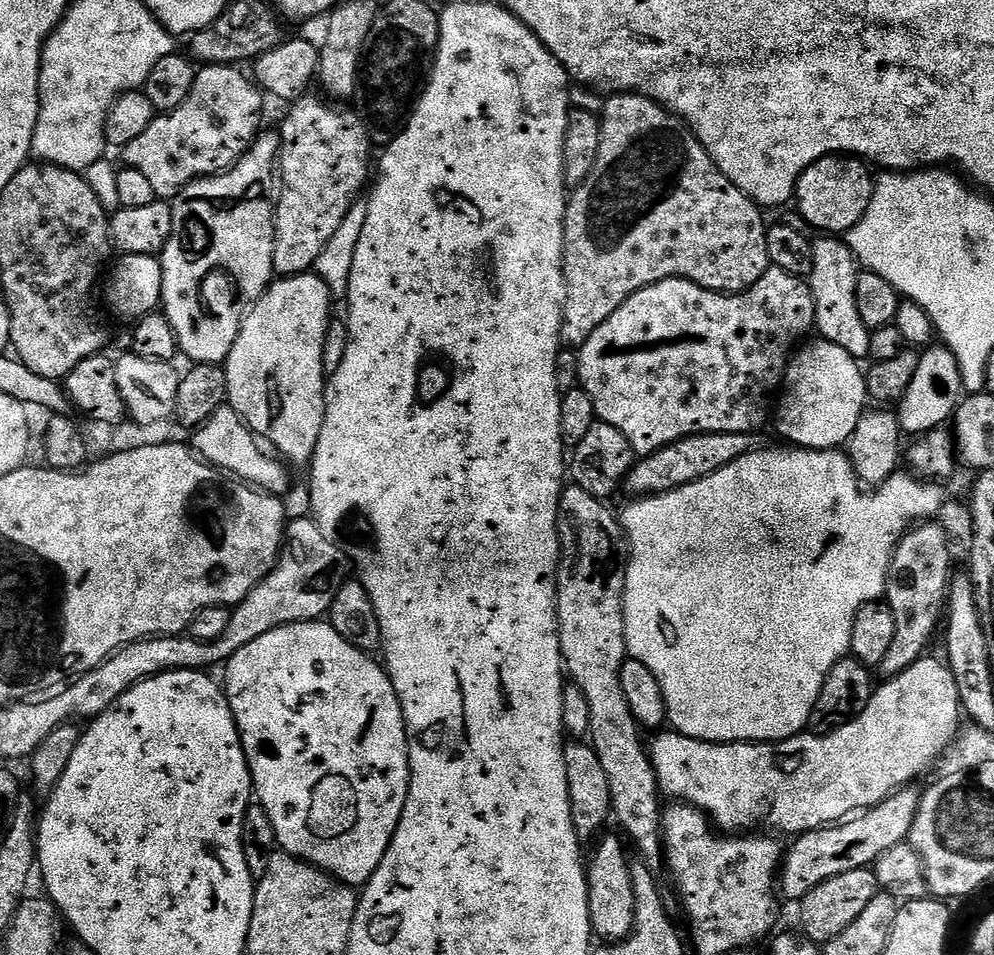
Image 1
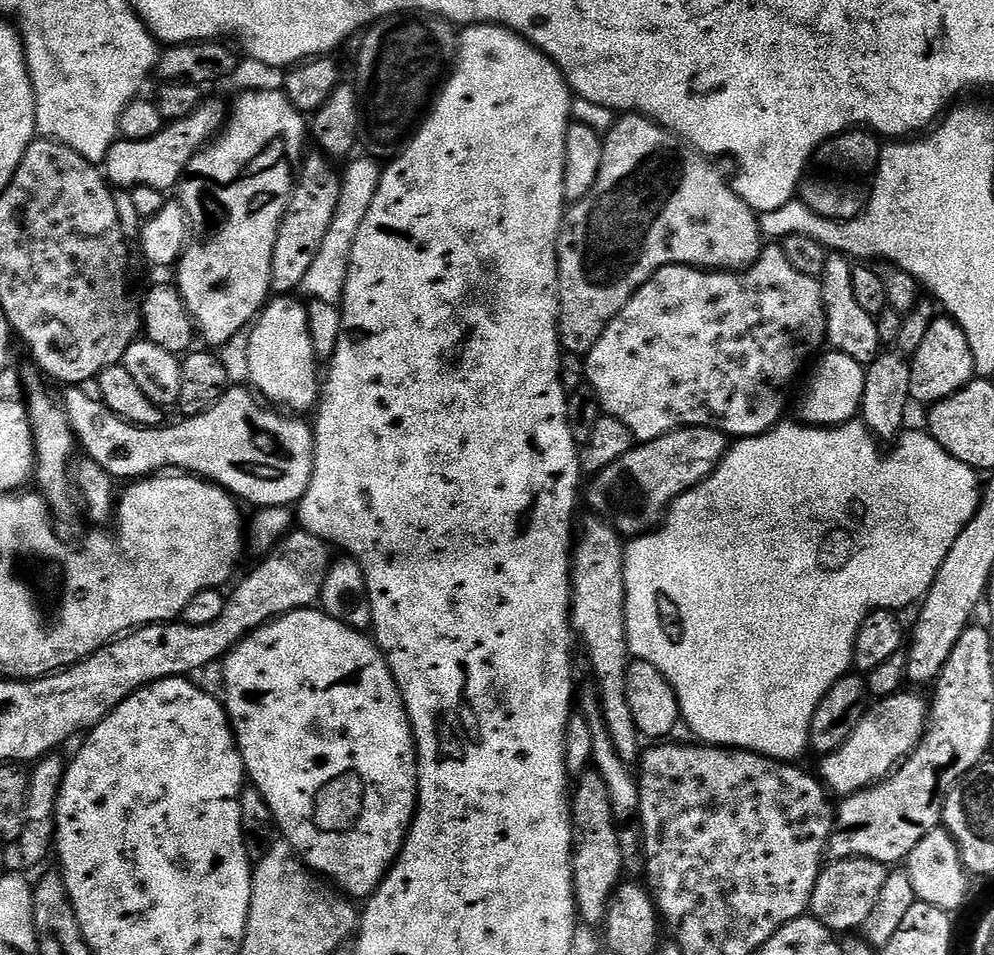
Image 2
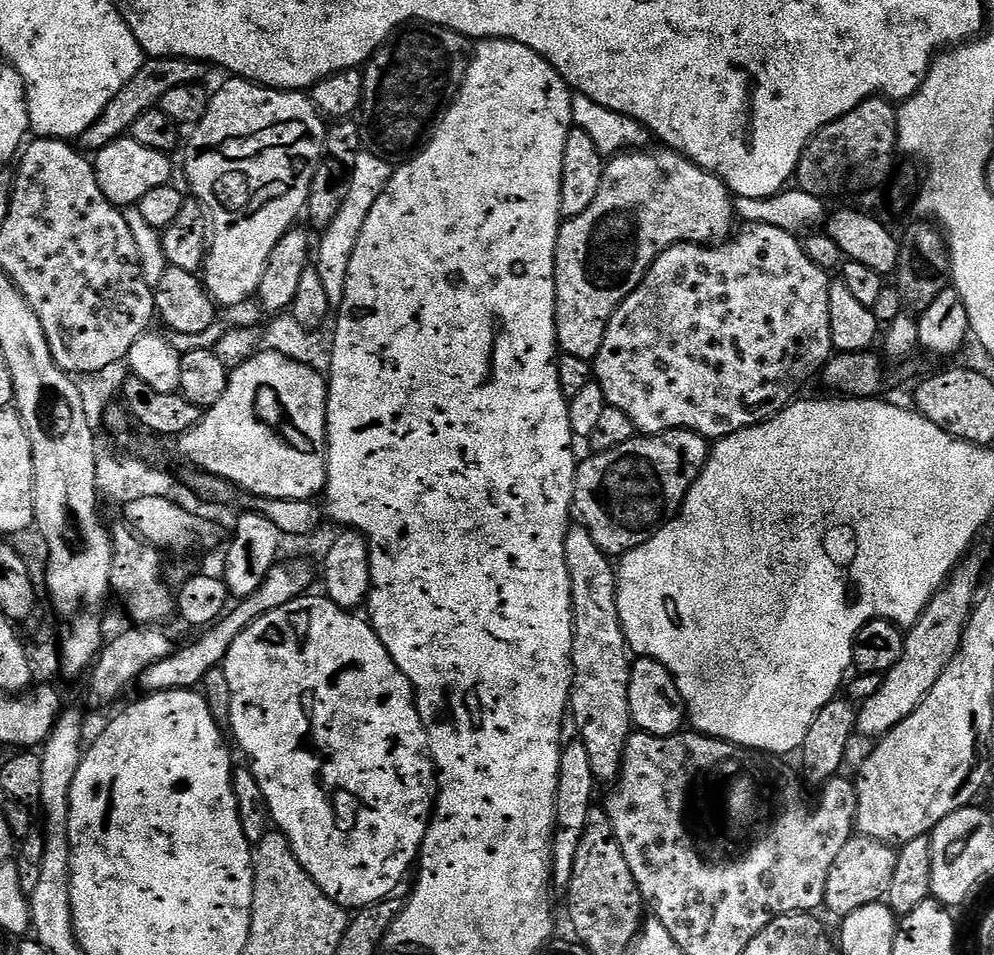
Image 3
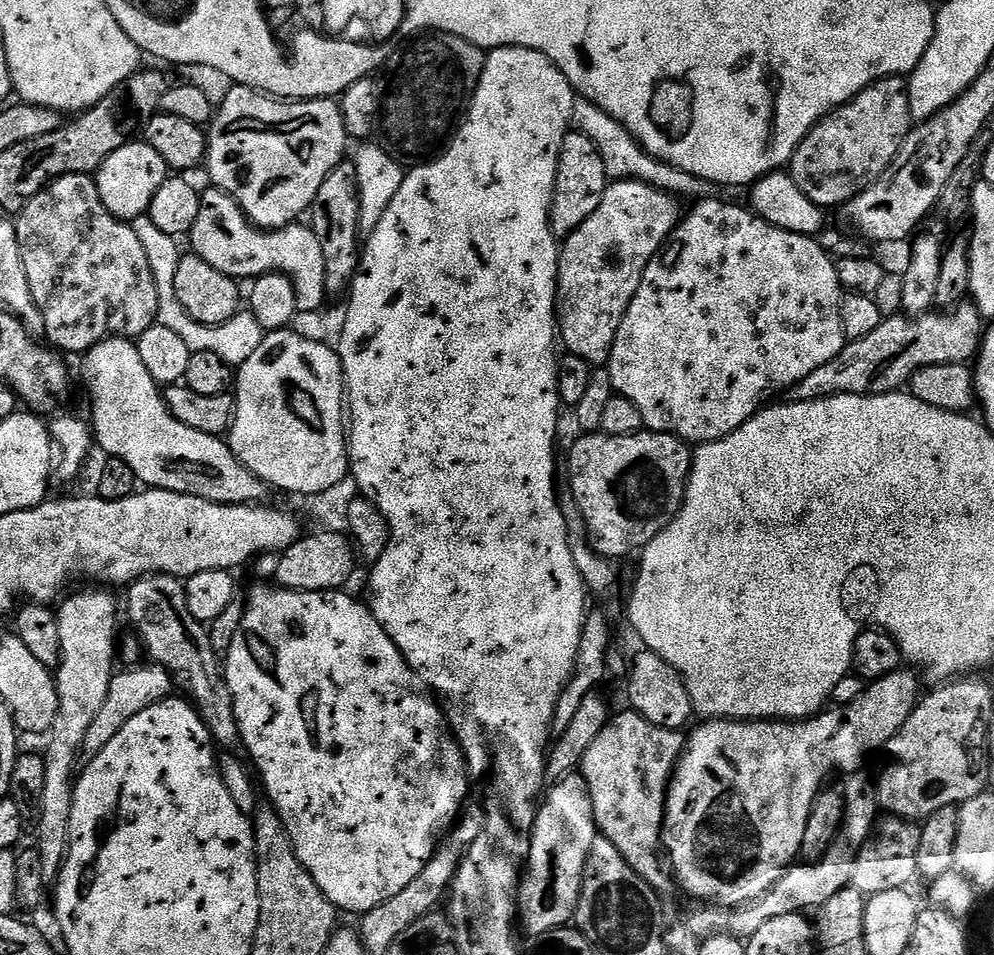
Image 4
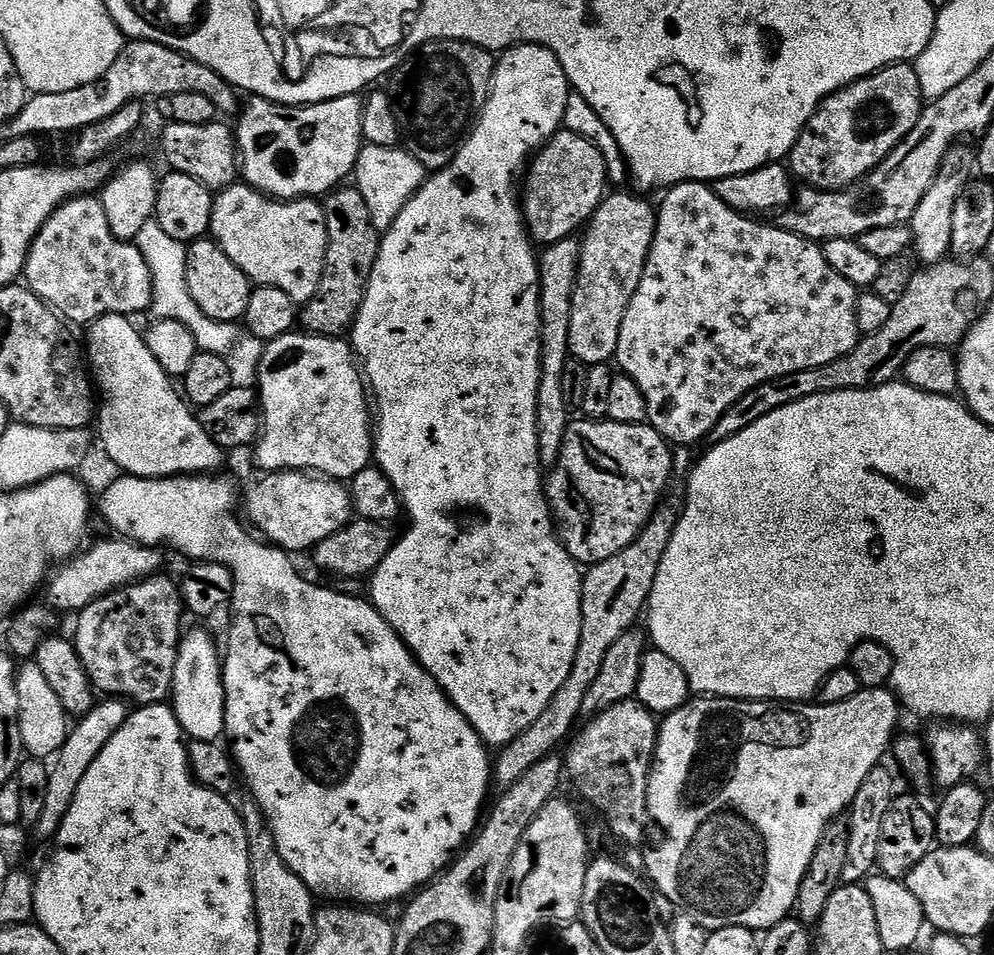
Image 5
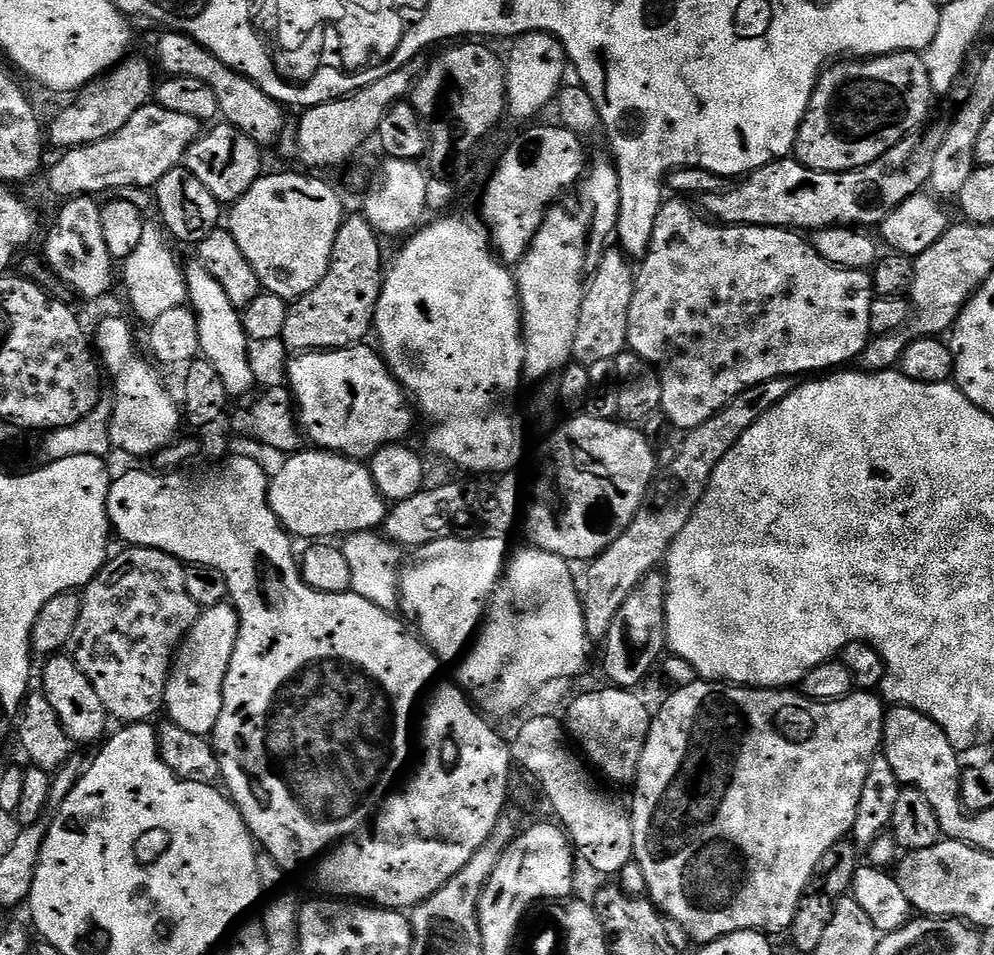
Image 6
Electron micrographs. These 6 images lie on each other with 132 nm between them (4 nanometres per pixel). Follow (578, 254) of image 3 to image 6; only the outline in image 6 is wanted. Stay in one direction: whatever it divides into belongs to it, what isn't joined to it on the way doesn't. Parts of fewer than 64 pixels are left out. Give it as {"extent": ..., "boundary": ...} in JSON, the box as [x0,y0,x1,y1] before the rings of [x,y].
{"extent":[572,250,635,366],"boundary":[[[620,250],[605,251],[584,289],[582,314],[578,314],[578,330],[574,334],[572,355],[575,363],[591,366],[594,362],[615,360],[628,348],[630,302],[634,298],[635,285],[633,261]]]}

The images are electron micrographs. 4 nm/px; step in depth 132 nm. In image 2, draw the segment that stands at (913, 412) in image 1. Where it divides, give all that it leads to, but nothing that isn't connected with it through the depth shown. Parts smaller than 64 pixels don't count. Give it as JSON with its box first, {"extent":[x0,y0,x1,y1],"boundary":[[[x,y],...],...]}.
{"extent":[910,318,978,406],"boundary":[[[937,318],[926,333],[922,346],[910,358],[910,397],[923,406],[931,406],[940,400],[950,398],[962,386],[966,386],[977,375],[978,357],[970,350],[970,342],[956,321],[951,318]]]}

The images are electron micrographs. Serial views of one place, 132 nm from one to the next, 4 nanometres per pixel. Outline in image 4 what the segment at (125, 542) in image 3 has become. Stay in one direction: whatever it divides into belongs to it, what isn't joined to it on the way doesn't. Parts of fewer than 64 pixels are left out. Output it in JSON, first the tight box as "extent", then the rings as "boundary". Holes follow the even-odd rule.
{"extent":[127,574,241,750],"boundary":[[[153,574],[143,576],[127,585],[128,620],[136,627],[144,648],[148,651],[149,661],[161,664],[171,672],[174,684],[200,713],[202,722],[208,727],[213,741],[221,749],[236,750],[241,747],[240,727],[232,709],[232,695],[224,680],[222,660],[212,651],[208,629],[190,614],[186,606],[184,580],[174,576]],[[221,744],[221,745],[220,745]]]}

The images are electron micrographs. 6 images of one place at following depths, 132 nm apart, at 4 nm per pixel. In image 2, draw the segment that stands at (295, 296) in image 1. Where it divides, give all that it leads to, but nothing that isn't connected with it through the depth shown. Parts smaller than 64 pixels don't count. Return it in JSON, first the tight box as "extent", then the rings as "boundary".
{"extent":[247,298,322,414],"boundary":[[[296,298],[269,299],[251,325],[247,333],[247,336],[249,335],[247,383],[257,393],[260,391],[269,405],[279,406],[292,414],[308,414],[317,407],[322,391],[322,380],[321,377],[316,377],[318,361],[314,354],[314,342],[310,342],[308,309],[303,303],[299,304],[292,299]]]}

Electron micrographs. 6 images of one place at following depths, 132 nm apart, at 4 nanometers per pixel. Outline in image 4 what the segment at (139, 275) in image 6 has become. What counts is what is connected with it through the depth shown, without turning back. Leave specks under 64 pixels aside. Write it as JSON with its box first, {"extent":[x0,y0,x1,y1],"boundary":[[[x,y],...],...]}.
{"extent":[131,215,266,366],"boundary":[[[147,215],[131,221],[131,225],[134,234],[138,234],[138,239],[146,250],[146,259],[150,262],[150,274],[154,274],[154,286],[158,286],[158,314],[156,315],[158,323],[166,326],[166,330],[178,334],[178,338],[182,338],[182,342],[186,342],[186,346],[193,353],[213,352],[227,364],[233,366],[244,364],[246,358],[250,358],[250,354],[254,354],[254,350],[262,346],[266,335],[264,328],[258,326],[258,318],[254,318],[247,310],[241,310],[234,318],[230,318],[230,322],[220,324],[216,328],[194,322],[194,318],[190,318],[186,310],[182,310],[182,302],[178,302],[178,294],[174,294],[174,274],[178,271],[178,262],[182,255],[182,249],[176,245],[179,244],[177,237],[162,234],[162,230],[158,230],[158,226],[154,226],[154,222],[150,222]]]}

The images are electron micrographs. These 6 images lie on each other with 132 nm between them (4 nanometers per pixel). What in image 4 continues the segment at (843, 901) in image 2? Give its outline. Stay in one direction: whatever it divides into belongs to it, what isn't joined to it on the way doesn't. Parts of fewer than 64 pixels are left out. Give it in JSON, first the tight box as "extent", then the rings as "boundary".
{"extent":[850,815,920,898],"boundary":[[[889,815],[881,819],[872,830],[868,841],[862,845],[856,856],[856,865],[850,887],[867,898],[874,894],[886,894],[886,890],[907,889],[908,883],[917,879],[918,842],[920,841],[920,824],[901,820]]]}

